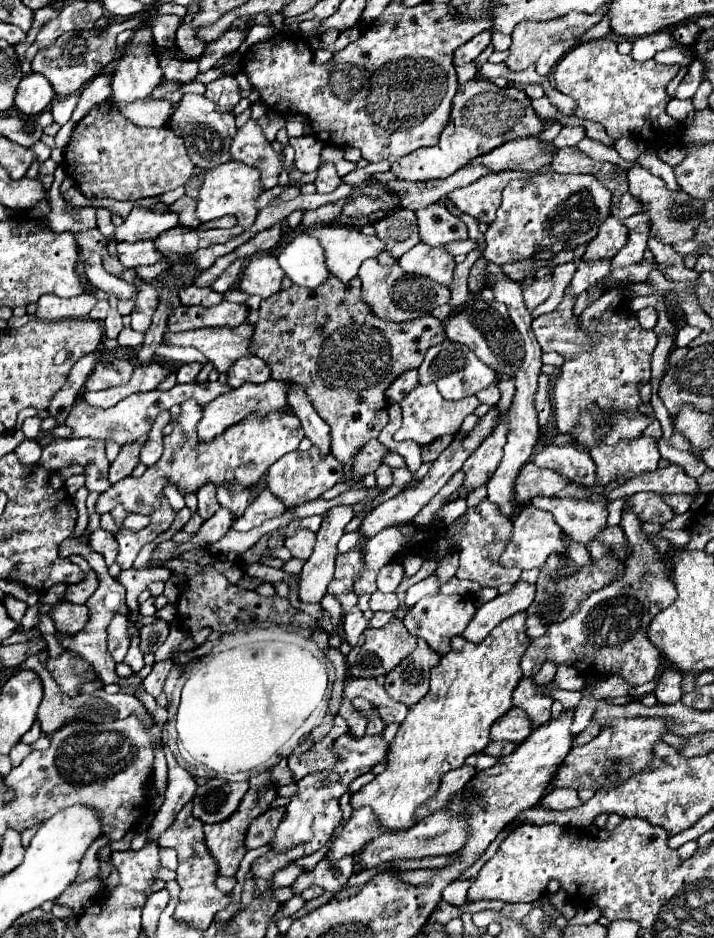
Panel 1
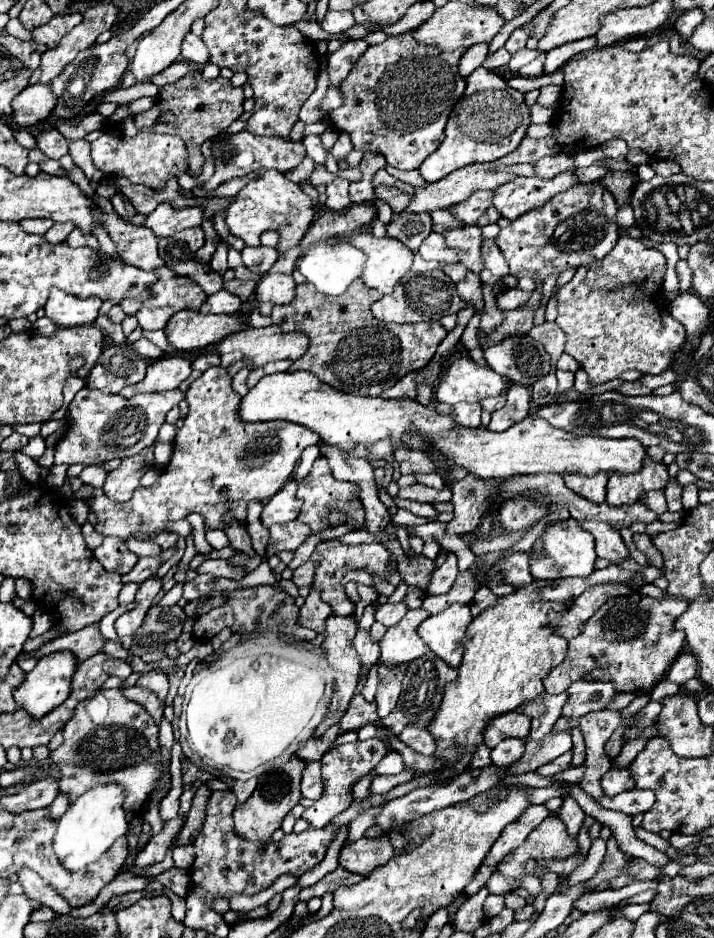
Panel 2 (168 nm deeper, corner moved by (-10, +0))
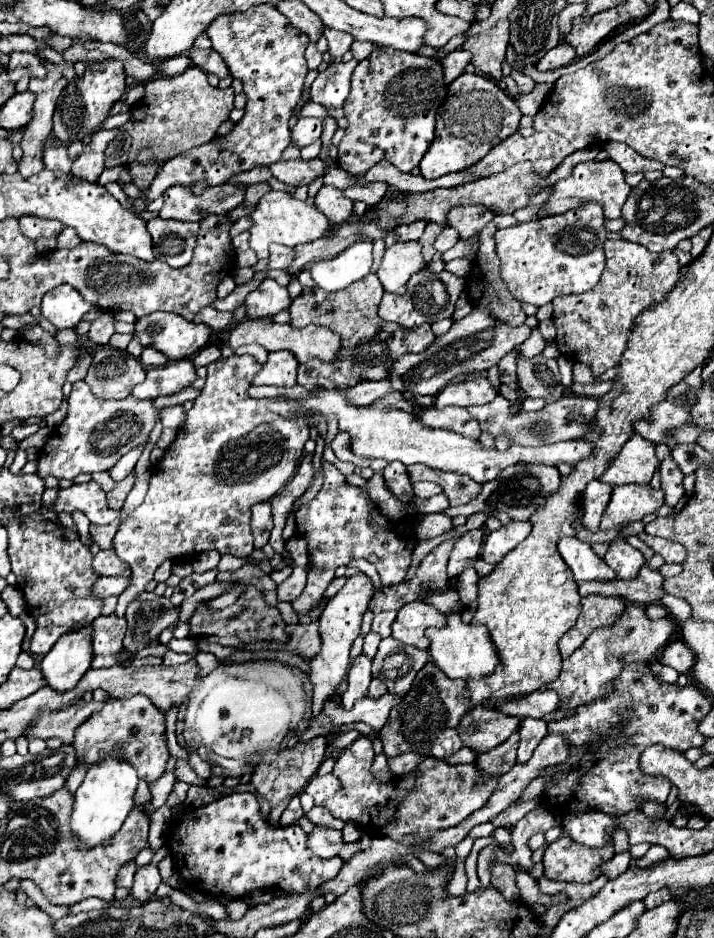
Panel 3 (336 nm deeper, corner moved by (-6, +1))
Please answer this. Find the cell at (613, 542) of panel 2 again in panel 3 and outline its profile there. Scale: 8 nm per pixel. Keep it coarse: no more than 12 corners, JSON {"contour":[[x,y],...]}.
{"contour":[[625,540],[611,544],[605,564],[621,580],[637,578],[645,564],[639,550]]}

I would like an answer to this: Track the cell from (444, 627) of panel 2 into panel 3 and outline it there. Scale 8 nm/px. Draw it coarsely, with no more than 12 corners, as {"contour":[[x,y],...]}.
{"contour":[[447,616],[429,654],[449,678],[477,680],[501,664],[485,626]]}

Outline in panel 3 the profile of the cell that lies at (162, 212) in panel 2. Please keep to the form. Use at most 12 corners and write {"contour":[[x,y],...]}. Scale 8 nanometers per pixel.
{"contour":[[245,184],[165,190],[161,218],[199,222],[227,214],[245,198]]}

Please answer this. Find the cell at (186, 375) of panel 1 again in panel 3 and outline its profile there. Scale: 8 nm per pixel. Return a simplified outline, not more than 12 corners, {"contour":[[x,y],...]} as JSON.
{"contour":[[211,346],[195,354],[193,364],[209,366],[221,358],[221,350]]}

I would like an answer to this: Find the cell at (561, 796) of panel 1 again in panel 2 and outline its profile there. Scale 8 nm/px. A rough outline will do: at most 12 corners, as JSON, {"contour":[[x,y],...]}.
{"contour":[[631,789],[595,801],[627,815],[645,813],[655,803],[651,791]]}

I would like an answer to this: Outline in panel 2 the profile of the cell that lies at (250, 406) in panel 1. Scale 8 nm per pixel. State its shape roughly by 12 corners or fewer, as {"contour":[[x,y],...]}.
{"contour":[[273,373],[243,421],[291,421],[353,447],[417,429],[479,477],[635,473],[635,439],[581,437],[527,415],[455,427],[417,401]]}

